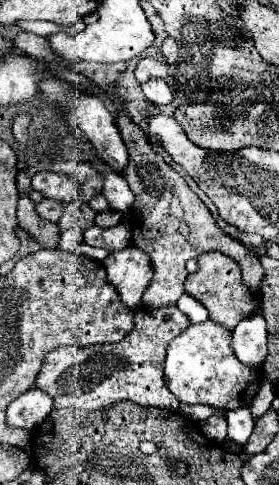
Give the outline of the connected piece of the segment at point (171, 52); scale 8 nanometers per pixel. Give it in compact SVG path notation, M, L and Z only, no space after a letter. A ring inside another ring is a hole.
M173 38L163 40L163 44L161 44L161 54L163 54L163 58L165 58L167 64L173 64L173 62L177 60L177 42L175 42Z

